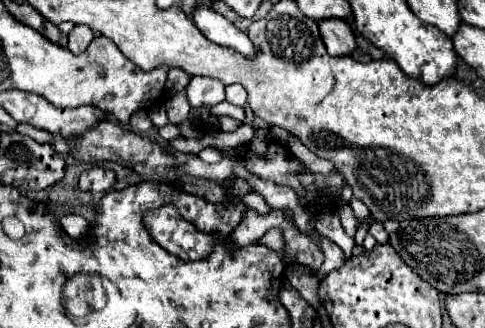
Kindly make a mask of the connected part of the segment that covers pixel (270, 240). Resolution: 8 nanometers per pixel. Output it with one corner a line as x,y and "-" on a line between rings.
268,231
268,235
264,235
264,239
262,239
260,243
262,243
262,245
266,245
266,247
276,249
276,251
282,255
282,245
284,245
284,239
282,239
280,231

